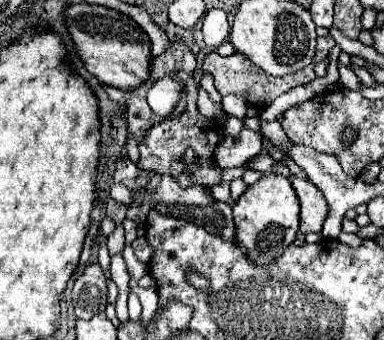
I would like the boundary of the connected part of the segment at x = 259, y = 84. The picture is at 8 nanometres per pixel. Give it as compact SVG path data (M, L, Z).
M330 35L318 37L313 63L307 65L305 69L301 69L301 71L297 71L297 73L289 73L289 75L285 75L285 77L273 77L273 75L265 73L263 69L257 69L243 53L235 53L235 55L231 55L231 57L221 57L217 51L209 51L209 53L205 55L205 59L203 59L203 69L213 75L213 79L215 79L215 89L221 93L221 97L233 93L233 95L237 95L237 97L243 97L247 103L255 105L257 111L263 111L263 109L267 109L267 107L273 103L273 99L277 99L279 95L287 93L289 89L293 89L293 87L297 87L297 85L307 85L309 81L313 81L313 79L315 79L315 65L321 63L335 45L336 43Z

